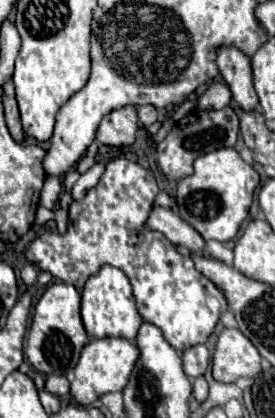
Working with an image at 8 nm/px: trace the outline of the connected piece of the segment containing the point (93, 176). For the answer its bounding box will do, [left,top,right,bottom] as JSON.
[72,162,106,200]

